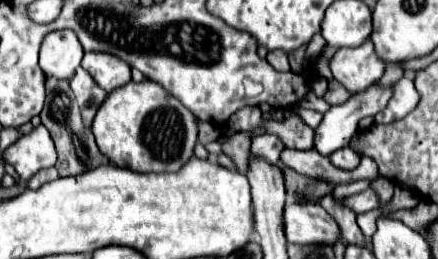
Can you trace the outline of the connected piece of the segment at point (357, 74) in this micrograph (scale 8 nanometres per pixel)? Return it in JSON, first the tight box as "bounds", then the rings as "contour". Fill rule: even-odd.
{"bounds":[330,40,386,94],"contour":[[[366,40],[358,48],[340,48],[332,56],[330,70],[334,80],[338,80],[350,94],[364,92],[384,74],[386,62],[374,52],[374,44]]]}

